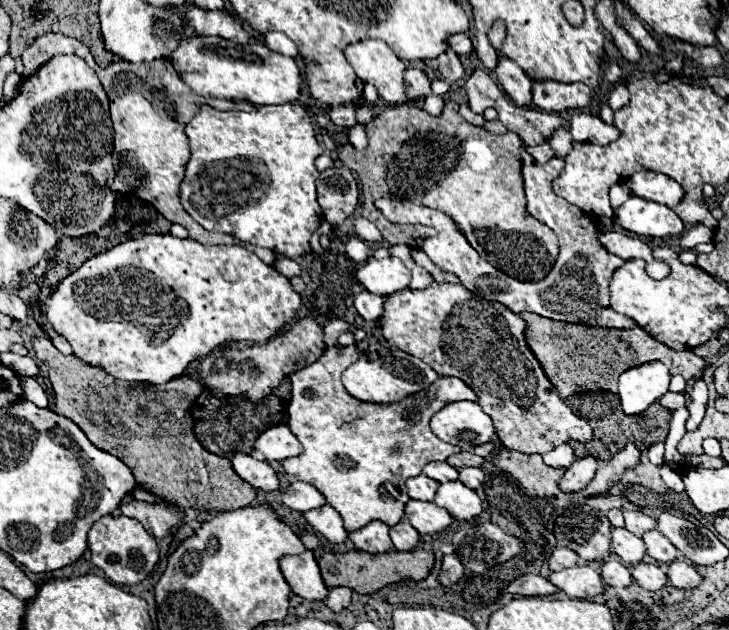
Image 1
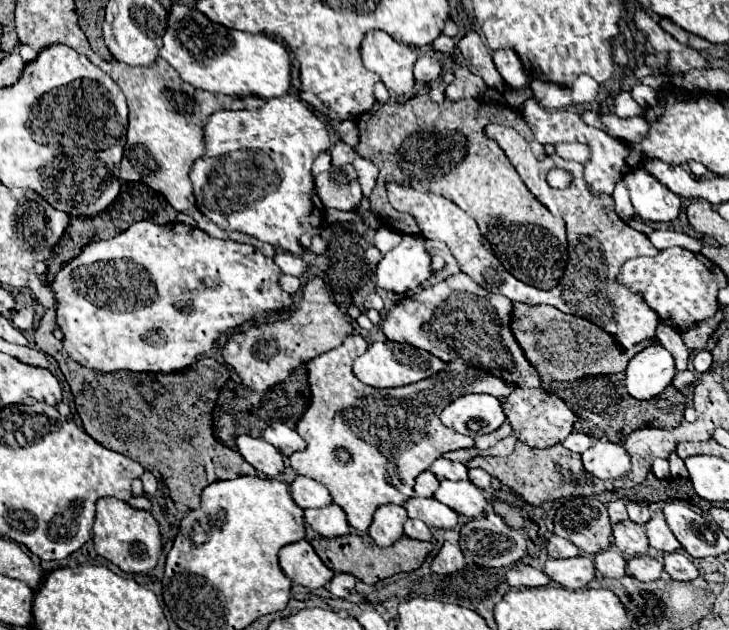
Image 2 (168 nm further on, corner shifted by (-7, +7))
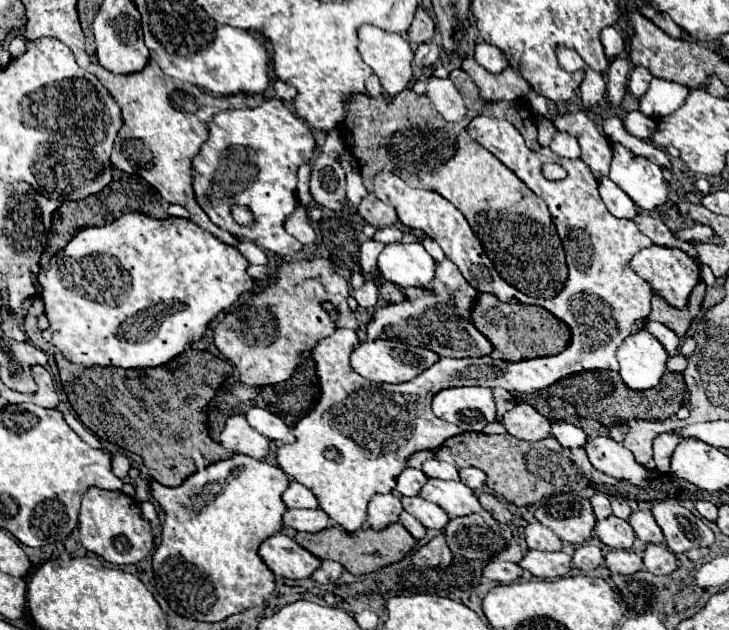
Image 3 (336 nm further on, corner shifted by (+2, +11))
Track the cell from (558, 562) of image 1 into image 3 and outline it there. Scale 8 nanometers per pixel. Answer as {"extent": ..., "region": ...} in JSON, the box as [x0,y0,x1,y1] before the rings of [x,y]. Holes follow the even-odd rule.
{"extent":[526,521,562,551],"region":[[[538,521],[526,525],[526,543],[530,549],[538,549],[538,551],[560,551],[562,549],[562,541],[554,535],[554,531],[544,527]]]}

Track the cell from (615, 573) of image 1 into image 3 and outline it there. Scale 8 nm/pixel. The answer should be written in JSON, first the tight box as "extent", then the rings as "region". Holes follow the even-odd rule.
{"extent":[572,545,604,571],"region":[[[580,545],[576,547],[574,555],[572,555],[572,567],[576,569],[582,569],[582,571],[590,571],[590,569],[596,569],[604,563],[604,557],[602,557],[602,551],[594,545]]]}

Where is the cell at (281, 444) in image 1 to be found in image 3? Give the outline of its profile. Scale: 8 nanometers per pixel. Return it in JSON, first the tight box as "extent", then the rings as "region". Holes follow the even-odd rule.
{"extent":[246,407,296,443],"region":[[[252,407],[246,411],[246,419],[248,423],[258,429],[264,437],[268,439],[274,439],[274,441],[280,441],[280,443],[292,443],[296,441],[292,429],[274,413],[262,409],[262,407]]]}

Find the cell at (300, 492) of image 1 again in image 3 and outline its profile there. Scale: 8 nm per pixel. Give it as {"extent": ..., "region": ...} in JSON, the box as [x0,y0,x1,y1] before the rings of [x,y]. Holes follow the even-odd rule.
{"extent":[282,481,318,509],"region":[[[292,481],[288,489],[282,495],[282,501],[286,507],[294,509],[318,509],[318,499],[312,495],[310,489],[300,485],[298,481]]]}

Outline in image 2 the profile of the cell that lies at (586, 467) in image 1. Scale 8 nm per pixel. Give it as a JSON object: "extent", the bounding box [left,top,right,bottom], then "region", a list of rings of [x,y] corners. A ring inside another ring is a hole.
{"extent":[583,439,629,479],"region":[[[599,439],[583,455],[583,467],[597,479],[617,479],[623,477],[629,467],[629,455],[621,445],[615,445],[607,439]]]}

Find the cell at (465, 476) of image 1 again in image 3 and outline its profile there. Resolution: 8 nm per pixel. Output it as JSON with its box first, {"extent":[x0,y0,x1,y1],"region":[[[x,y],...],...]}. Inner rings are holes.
{"extent":[460,467,486,491],"region":[[[466,467],[466,469],[460,469],[460,481],[464,485],[468,485],[472,491],[476,491],[476,489],[484,487],[486,475],[484,475],[484,471],[480,471],[476,467]]]}

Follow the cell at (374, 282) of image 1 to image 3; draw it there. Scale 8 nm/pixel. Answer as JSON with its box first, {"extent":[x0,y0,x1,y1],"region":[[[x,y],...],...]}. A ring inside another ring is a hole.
{"extent":[378,243,436,289],"region":[[[390,243],[378,257],[378,269],[382,279],[396,283],[400,287],[420,287],[428,289],[436,261],[426,253],[422,243]]]}

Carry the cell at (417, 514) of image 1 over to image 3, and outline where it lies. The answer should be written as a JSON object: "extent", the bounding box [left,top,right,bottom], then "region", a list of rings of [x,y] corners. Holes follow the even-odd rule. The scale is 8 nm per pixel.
{"extent":[402,497,448,531],"region":[[[402,497],[404,509],[414,515],[426,529],[442,531],[448,525],[448,515],[444,509],[440,509],[436,503],[430,503],[422,497]]]}

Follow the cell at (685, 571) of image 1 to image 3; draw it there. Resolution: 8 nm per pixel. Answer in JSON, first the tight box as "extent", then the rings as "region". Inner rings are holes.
{"extent":[644,545,678,575],"region":[[[646,545],[644,567],[654,575],[670,575],[678,567],[676,555],[664,545]]]}

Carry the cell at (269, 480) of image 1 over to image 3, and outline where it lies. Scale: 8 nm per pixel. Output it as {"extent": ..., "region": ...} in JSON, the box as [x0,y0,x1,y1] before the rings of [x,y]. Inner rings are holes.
{"extent":[220,415,270,459],"region":[[[232,415],[226,421],[224,431],[220,433],[220,443],[234,453],[244,453],[254,459],[264,459],[268,455],[270,441],[254,427],[250,427],[244,415]]]}

